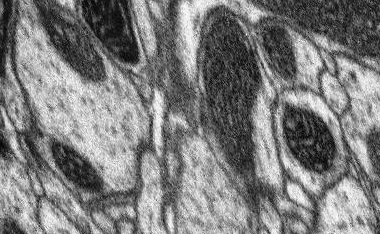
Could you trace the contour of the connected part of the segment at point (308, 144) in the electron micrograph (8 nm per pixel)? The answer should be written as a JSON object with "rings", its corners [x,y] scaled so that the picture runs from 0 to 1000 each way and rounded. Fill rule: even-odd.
{"rings":[[[805,376],[737,389],[716,474],[721,585],[750,756],[792,791],[811,842],[837,850],[863,799],[913,744],[916,645],[895,577],[884,479],[839,393]]]}

